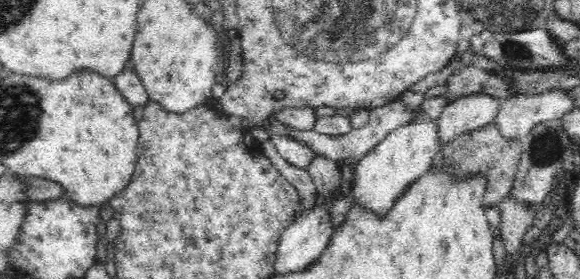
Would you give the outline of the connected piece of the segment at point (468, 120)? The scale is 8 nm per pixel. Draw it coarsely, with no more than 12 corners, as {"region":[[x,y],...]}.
{"region":[[479,91],[449,99],[440,143],[495,121],[499,98]]}

